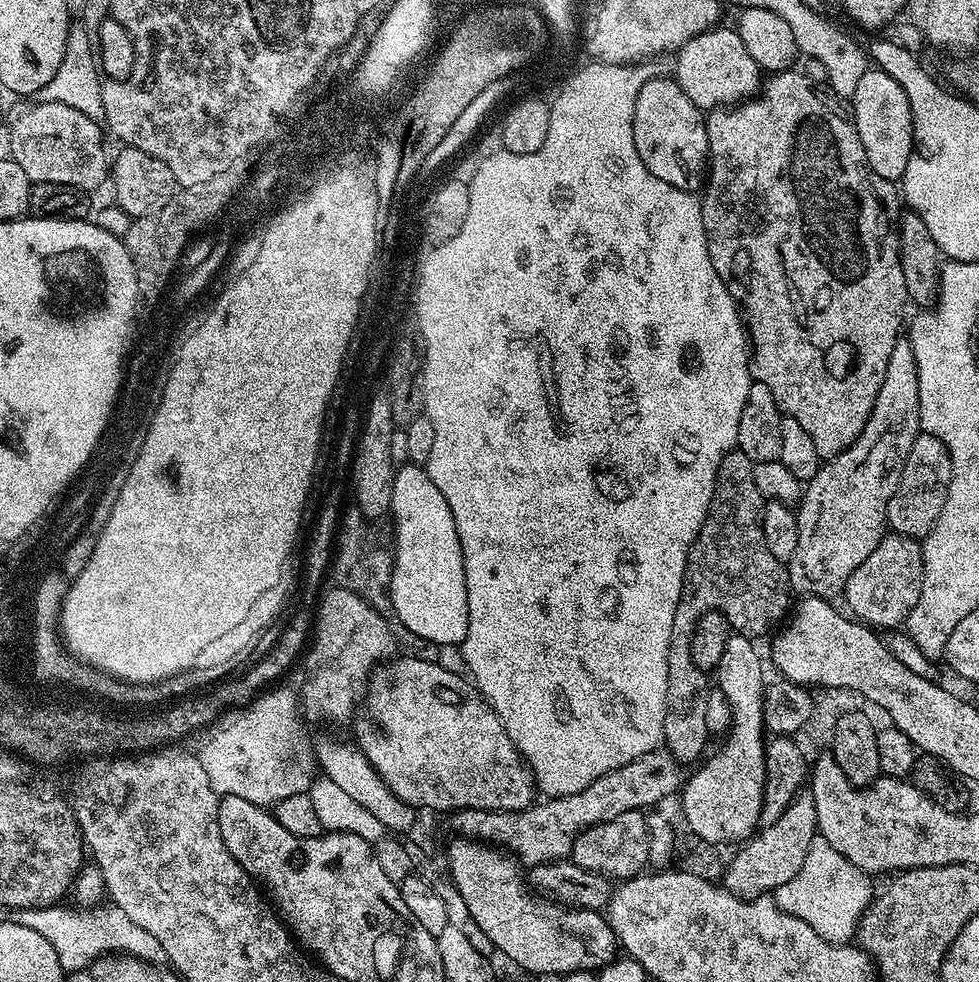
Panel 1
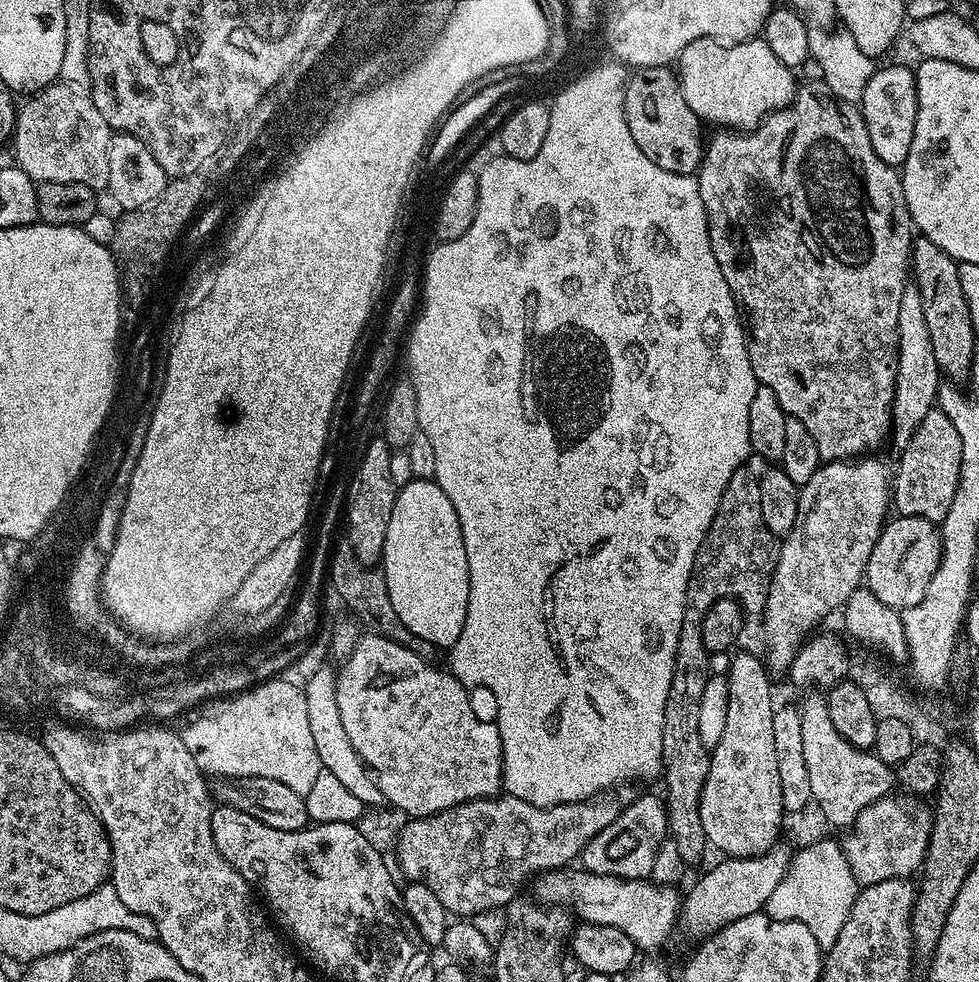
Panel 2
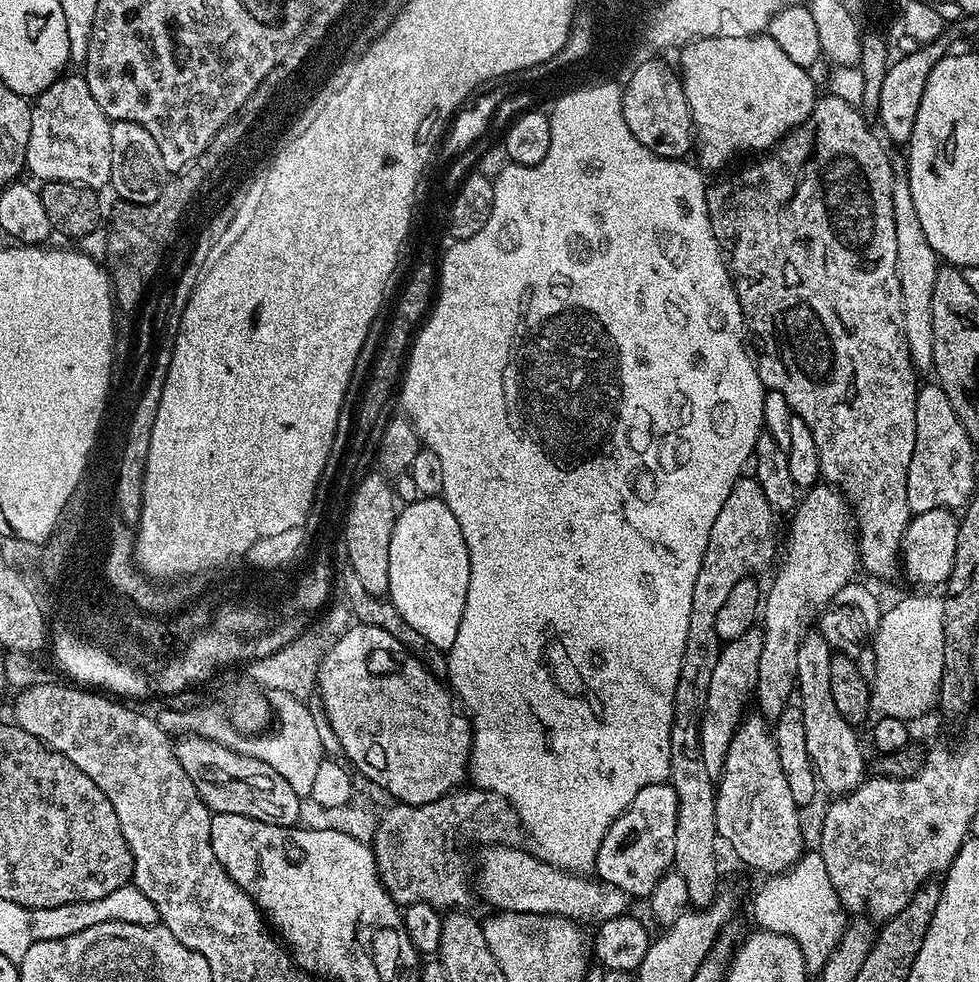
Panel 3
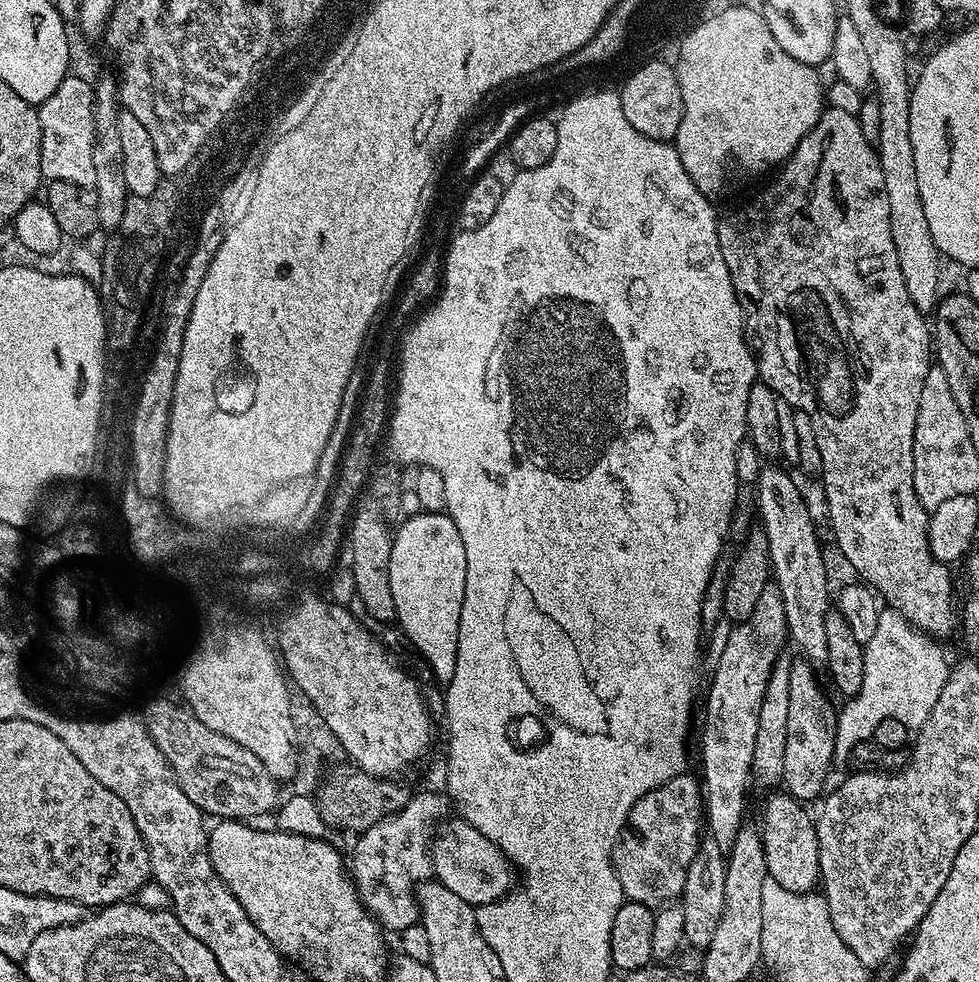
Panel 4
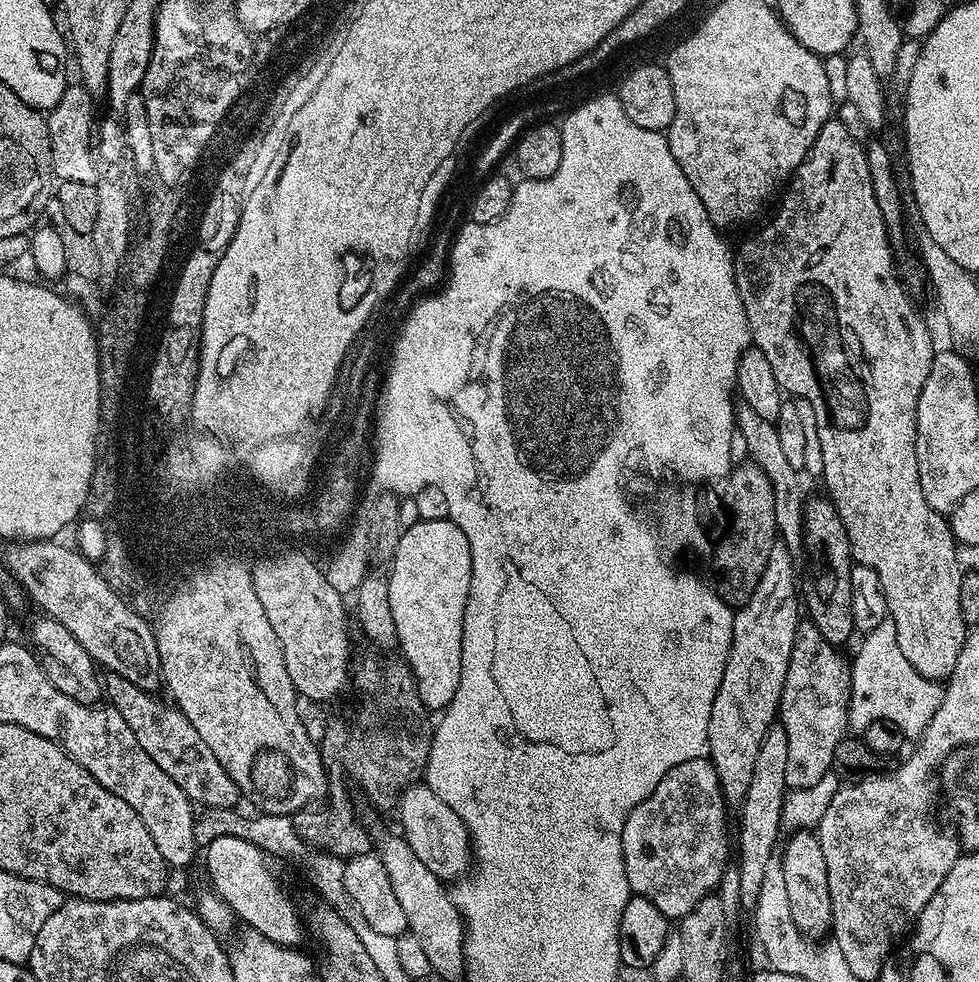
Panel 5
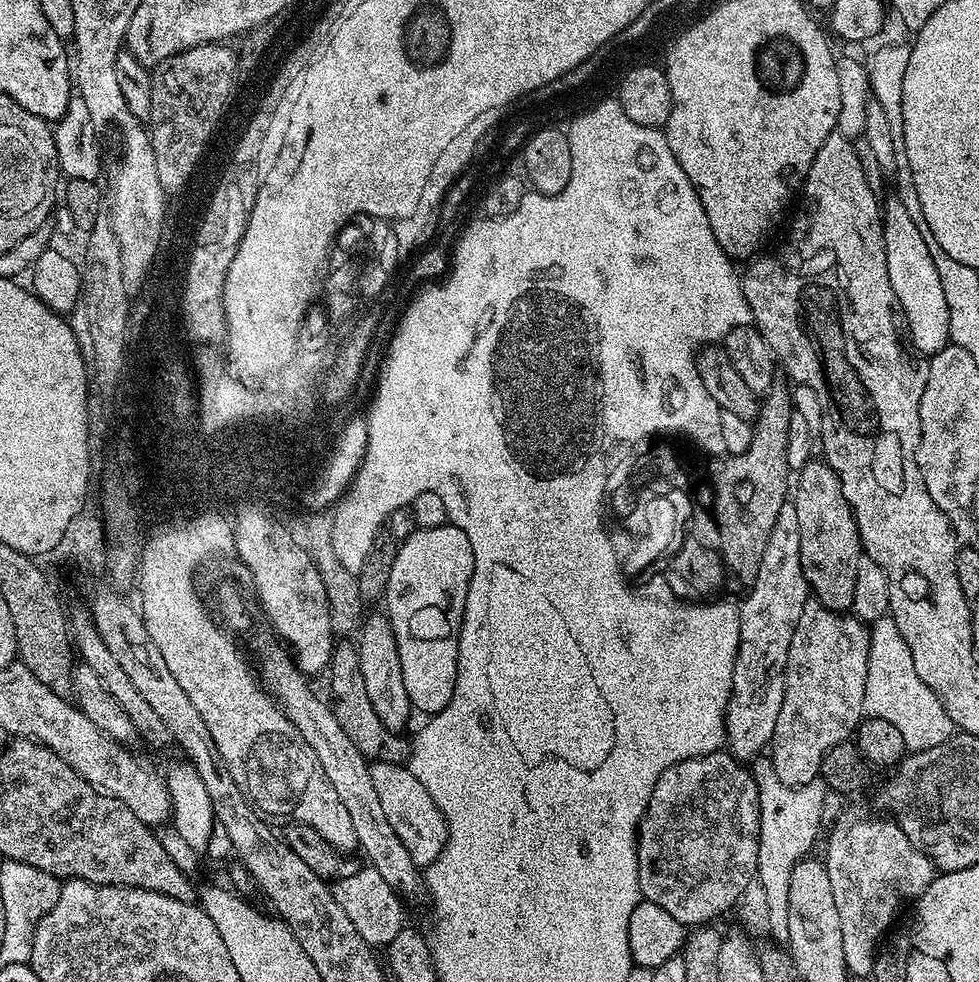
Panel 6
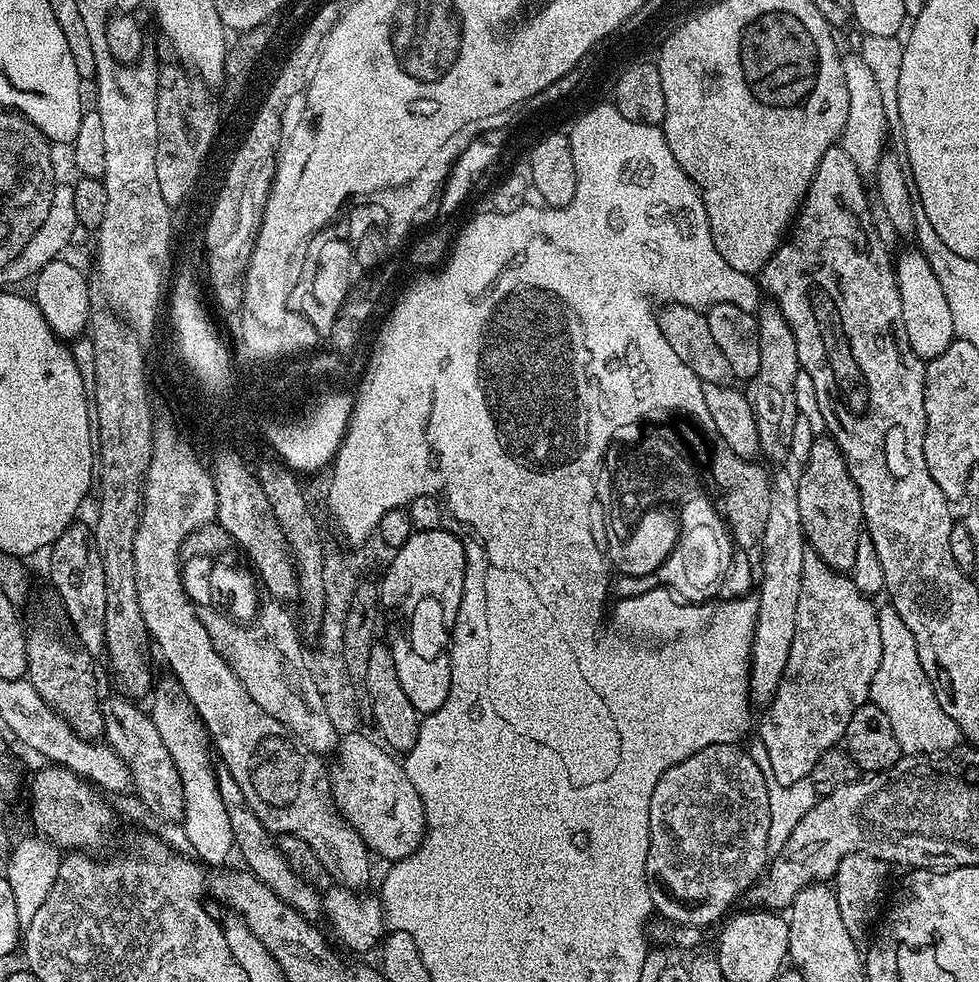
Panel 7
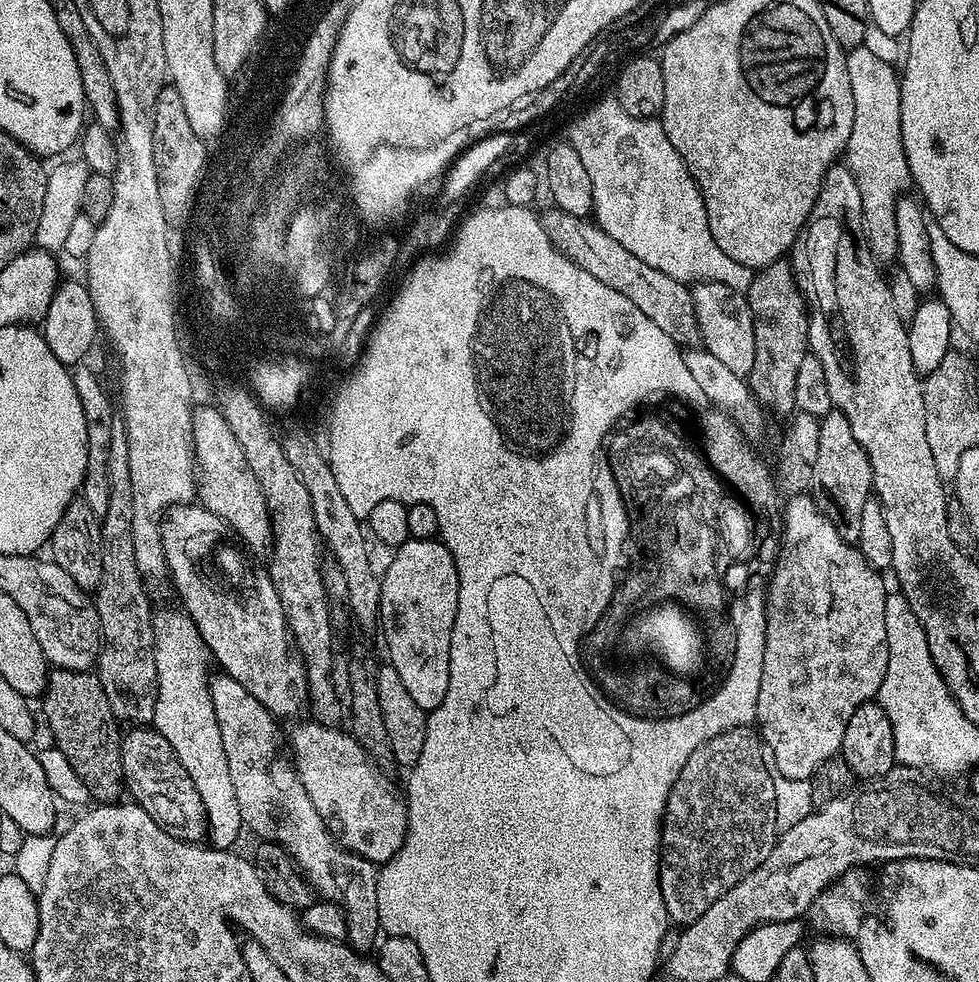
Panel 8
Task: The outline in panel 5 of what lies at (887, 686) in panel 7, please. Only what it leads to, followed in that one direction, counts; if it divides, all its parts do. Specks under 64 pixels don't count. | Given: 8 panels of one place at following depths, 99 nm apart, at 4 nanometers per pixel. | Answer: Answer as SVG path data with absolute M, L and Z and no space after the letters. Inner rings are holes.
M892 619L883 620L863 637L860 649L850 660L852 689L848 703L848 727L862 730L870 722L894 722L906 738L919 738L938 710L942 688L937 681L928 680L902 654Z

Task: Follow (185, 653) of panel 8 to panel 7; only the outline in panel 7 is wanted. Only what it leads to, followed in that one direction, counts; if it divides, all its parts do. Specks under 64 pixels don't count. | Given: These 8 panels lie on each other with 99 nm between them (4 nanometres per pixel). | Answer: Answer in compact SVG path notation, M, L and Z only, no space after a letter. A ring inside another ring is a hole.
M175 687L160 688L154 692L156 705L150 708L154 726L158 726L158 734L162 734L162 743L170 750L170 758L178 770L178 778L182 784L184 799L184 819L182 821L186 835L192 847L191 855L201 865L220 864L228 855L233 855L232 831L230 818L226 815L226 805L222 802L222 794L218 794L218 778L214 752L210 747L210 737L199 714Z

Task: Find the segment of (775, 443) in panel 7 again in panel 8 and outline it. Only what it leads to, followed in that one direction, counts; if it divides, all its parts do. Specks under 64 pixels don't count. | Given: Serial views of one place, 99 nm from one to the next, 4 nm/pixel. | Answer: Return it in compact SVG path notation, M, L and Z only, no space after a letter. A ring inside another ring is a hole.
M781 258L759 269L746 289L750 314L754 318L754 370L746 377L748 387L769 413L791 417L797 411L794 381L798 366L809 355L808 305L796 285L791 263Z

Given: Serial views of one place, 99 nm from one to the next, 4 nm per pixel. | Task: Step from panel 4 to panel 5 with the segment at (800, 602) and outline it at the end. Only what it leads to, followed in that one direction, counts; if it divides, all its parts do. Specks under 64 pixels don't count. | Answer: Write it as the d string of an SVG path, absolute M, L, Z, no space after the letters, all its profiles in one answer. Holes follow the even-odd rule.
M742 402L735 405L735 410L736 426L742 437L746 438L751 463L758 465L766 474L766 478L770 478L770 486L774 490L774 518L779 539L785 548L799 549L804 543L804 505L806 503L804 488L800 485L801 473L794 466L790 466L789 459L785 457L775 423L758 418L758 414L754 414L754 410L750 410L750 406Z

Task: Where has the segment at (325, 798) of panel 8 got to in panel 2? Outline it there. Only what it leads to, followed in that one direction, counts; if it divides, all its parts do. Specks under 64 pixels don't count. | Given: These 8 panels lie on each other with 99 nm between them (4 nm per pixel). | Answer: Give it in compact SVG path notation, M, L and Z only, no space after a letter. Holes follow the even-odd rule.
M555 868L553 872L543 873L541 880L544 881L537 886L535 893L539 903L571 906L575 915L586 924L615 926L636 943L637 949L644 951L645 948L648 954L655 953L652 951L662 947L671 938L672 931L677 931L682 896L679 891L675 892L675 887L655 884L648 878L627 880L583 870L572 871Z

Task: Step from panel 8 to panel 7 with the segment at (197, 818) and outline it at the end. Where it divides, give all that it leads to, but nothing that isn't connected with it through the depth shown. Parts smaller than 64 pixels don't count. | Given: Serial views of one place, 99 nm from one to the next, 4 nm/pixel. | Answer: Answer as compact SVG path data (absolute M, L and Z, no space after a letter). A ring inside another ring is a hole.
M104 694L100 698L104 723L103 739L130 770L135 796L140 798L158 819L183 821L182 784L174 760L170 758L170 750L166 750L165 744L162 743L162 734L158 734L158 726L154 726L151 715L145 709L143 712L139 703L129 700L126 696L111 695Z

